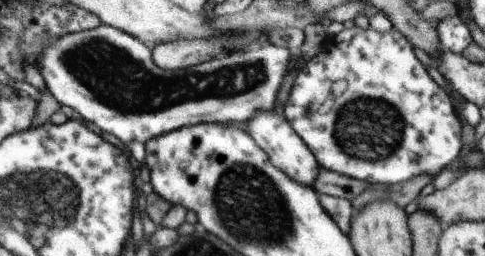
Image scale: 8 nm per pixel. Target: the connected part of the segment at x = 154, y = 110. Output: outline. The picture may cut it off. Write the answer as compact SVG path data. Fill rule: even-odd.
M102 23L87 31L71 33L57 39L51 47L36 58L36 65L45 81L45 87L61 105L67 105L79 113L85 122L91 121L105 133L111 133L124 145L133 141L147 143L153 137L170 131L199 125L200 123L231 123L251 121L261 111L275 111L275 100L289 67L293 65L293 51L289 47L268 43L252 47L244 52L232 53L181 71L163 71L153 61L153 48L139 39Z

